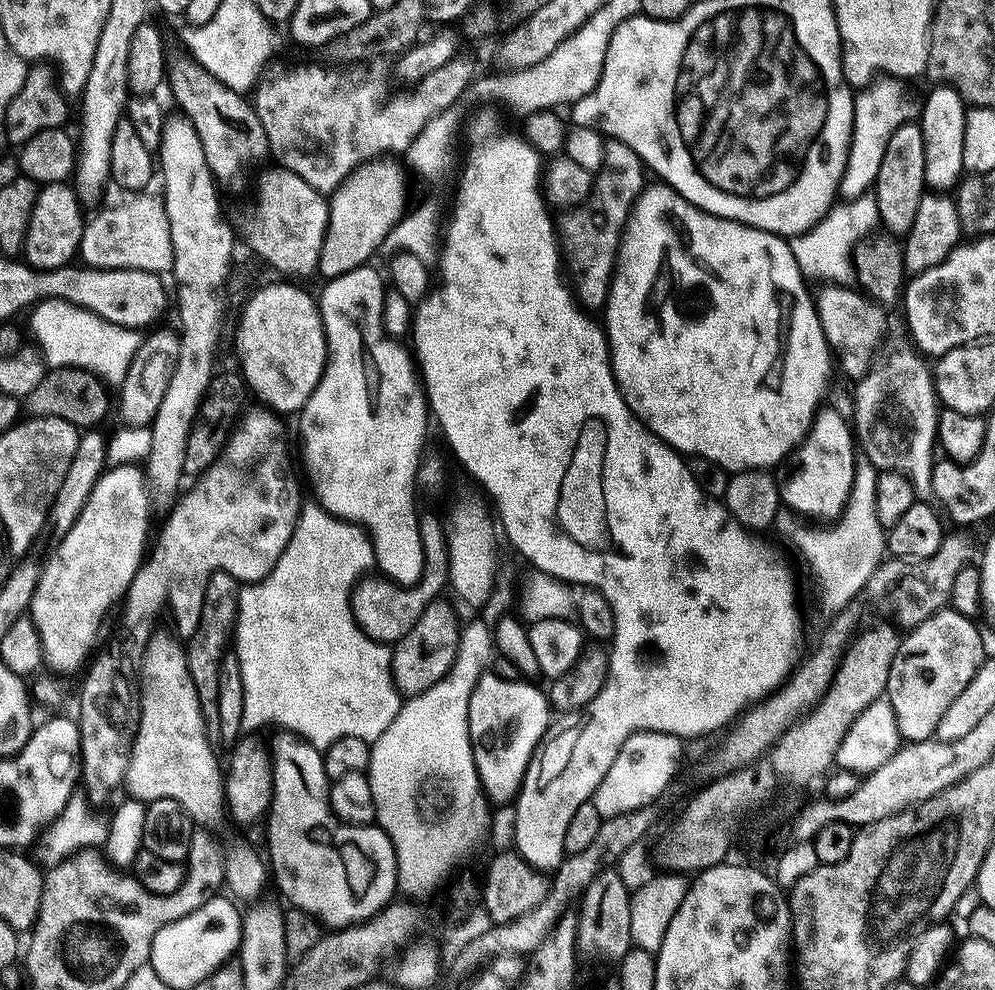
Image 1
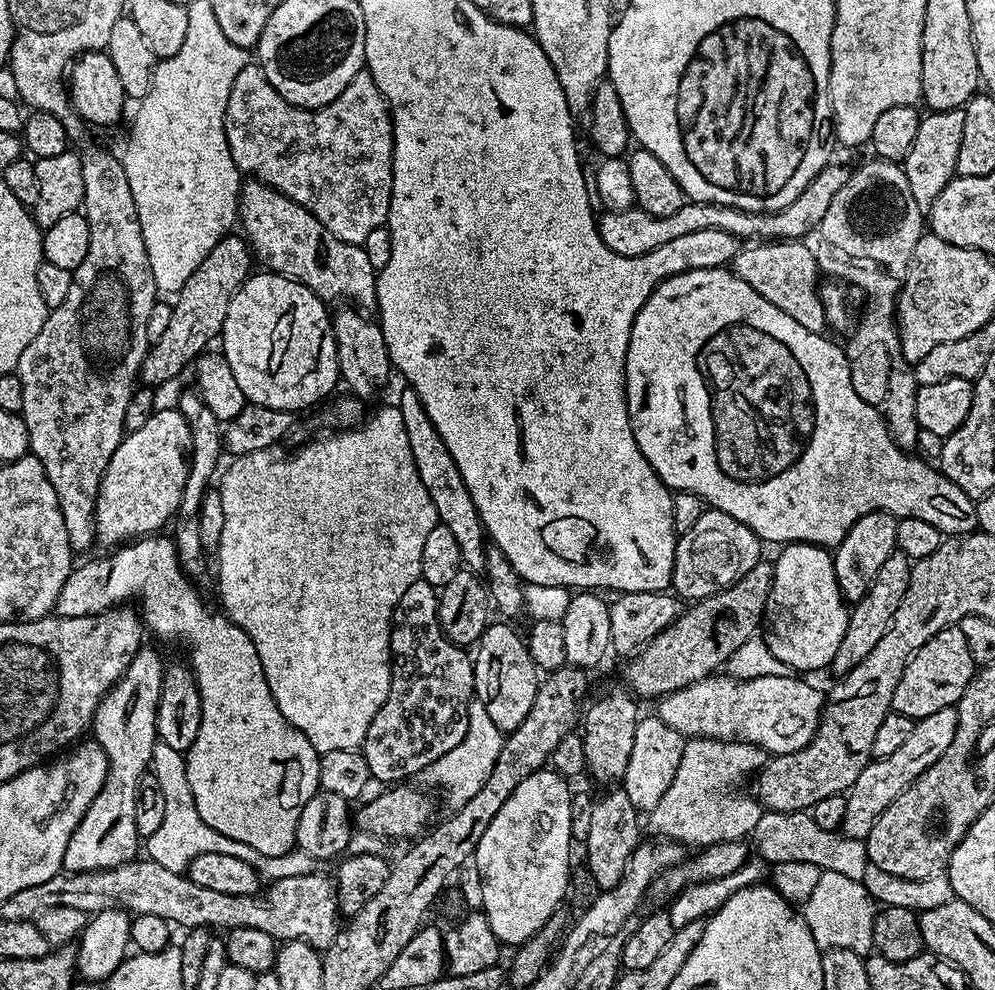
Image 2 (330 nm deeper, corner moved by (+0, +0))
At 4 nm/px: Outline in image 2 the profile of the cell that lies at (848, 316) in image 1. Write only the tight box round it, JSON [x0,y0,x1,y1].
[732,240,828,333]

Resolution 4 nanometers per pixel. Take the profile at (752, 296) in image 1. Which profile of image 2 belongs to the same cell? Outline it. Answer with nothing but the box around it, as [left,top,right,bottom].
[624,266,977,550]

